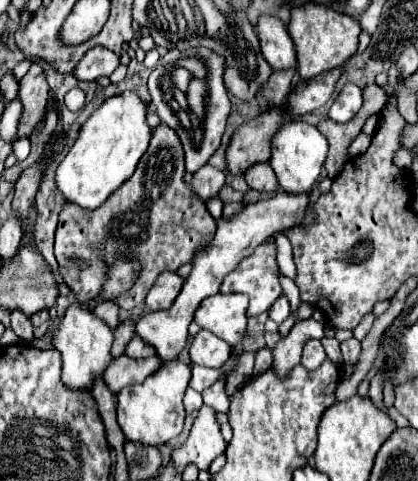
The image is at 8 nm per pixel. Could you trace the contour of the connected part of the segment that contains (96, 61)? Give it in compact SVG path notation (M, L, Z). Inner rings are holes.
M95 46L77 64L77 68L73 70L73 76L77 80L89 82L89 80L97 80L101 76L109 76L117 66L119 66L117 54L113 54L111 50L107 50L103 46Z

